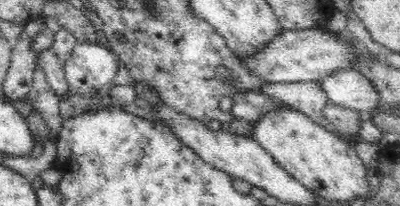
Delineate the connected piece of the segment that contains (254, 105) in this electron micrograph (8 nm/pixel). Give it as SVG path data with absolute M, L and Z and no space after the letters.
M246 91L232 96L233 105L231 113L237 119L248 122L252 128L260 117L275 112L280 107L288 107L287 104L281 104L277 98L266 96L258 91Z

